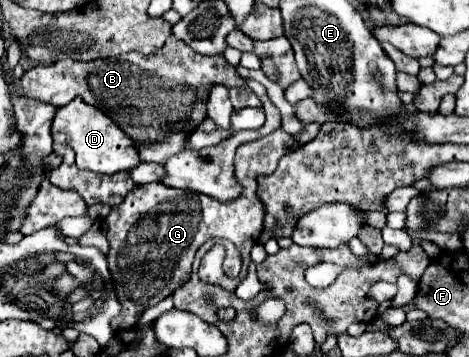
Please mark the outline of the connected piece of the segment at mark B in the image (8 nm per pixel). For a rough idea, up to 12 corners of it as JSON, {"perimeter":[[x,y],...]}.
{"perimeter":[[174,35],[150,57],[32,67],[24,97],[80,95],[160,165],[206,119],[224,55]]}

